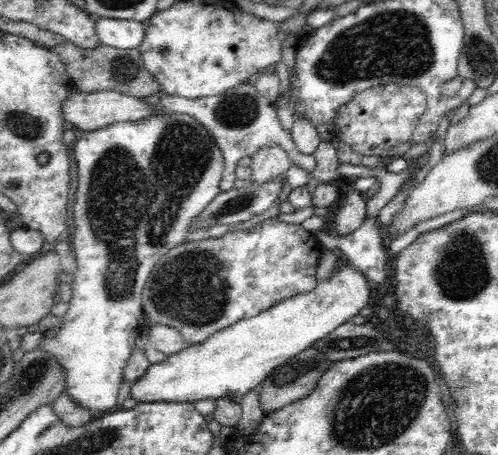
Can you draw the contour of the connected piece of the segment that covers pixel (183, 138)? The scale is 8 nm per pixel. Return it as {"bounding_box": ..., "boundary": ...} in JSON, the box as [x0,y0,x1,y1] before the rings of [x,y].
{"bounding_box":[37,111,224,417],"boundary":[[[164,111],[163,114],[152,116],[147,120],[119,121],[119,123],[111,123],[107,127],[99,127],[95,131],[80,132],[72,144],[70,153],[77,175],[77,191],[75,191],[75,205],[73,205],[72,210],[72,221],[75,221],[75,230],[73,236],[70,237],[70,247],[76,259],[77,269],[74,271],[71,283],[71,301],[69,301],[68,311],[62,319],[59,334],[56,334],[55,338],[44,337],[37,349],[44,349],[44,351],[51,353],[63,366],[63,372],[66,373],[66,391],[64,393],[71,396],[85,410],[91,410],[94,417],[98,417],[107,411],[118,408],[117,396],[124,379],[123,367],[130,359],[131,353],[136,349],[137,337],[141,337],[143,334],[142,293],[147,278],[151,275],[154,265],[163,255],[172,247],[183,244],[185,237],[189,235],[189,227],[195,221],[195,217],[222,192],[219,185],[224,172],[224,157],[215,140],[211,137],[210,131],[207,131],[202,123],[189,115],[169,111]]]}

